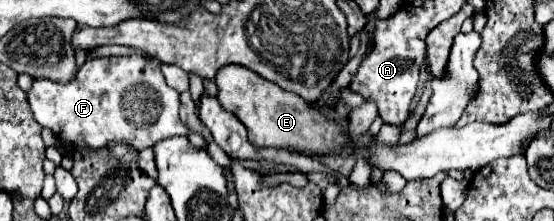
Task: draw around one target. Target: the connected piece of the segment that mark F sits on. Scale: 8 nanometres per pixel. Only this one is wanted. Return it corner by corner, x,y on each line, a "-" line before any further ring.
140,55
88,59
70,83
36,79
28,91
28,103
36,121
58,139
70,141
74,149
84,145
100,149
112,143
130,143
142,151
168,137
190,135
188,125
178,115
180,95
166,85
160,73
160,61
146,61

